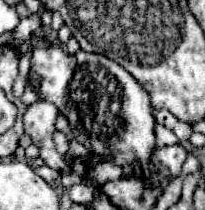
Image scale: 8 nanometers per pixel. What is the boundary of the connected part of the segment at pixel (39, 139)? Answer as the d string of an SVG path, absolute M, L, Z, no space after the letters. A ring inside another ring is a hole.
M34 102L32 106L28 106L26 114L24 114L24 134L32 138L32 144L36 144L40 148L40 156L44 158L44 162L54 168L54 170L62 170L68 164L62 160L62 156L56 152L54 142L52 142L52 134L54 134L54 122L58 116L58 108L50 102Z

